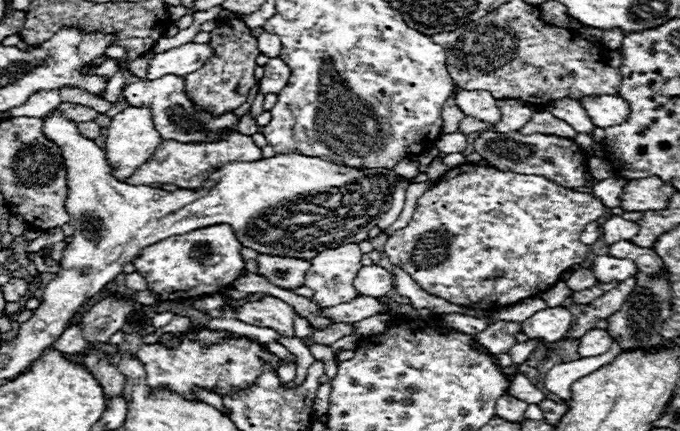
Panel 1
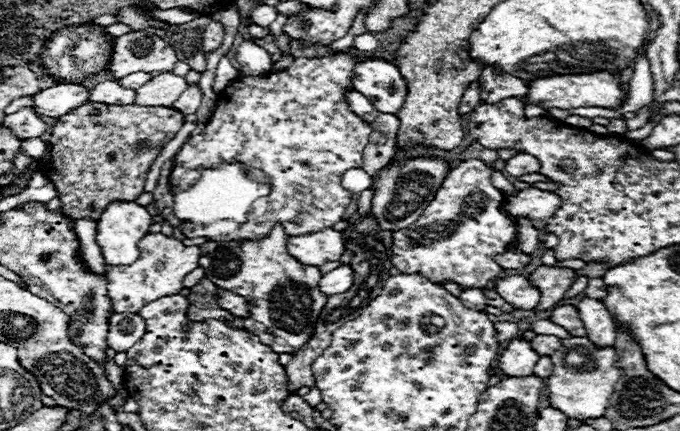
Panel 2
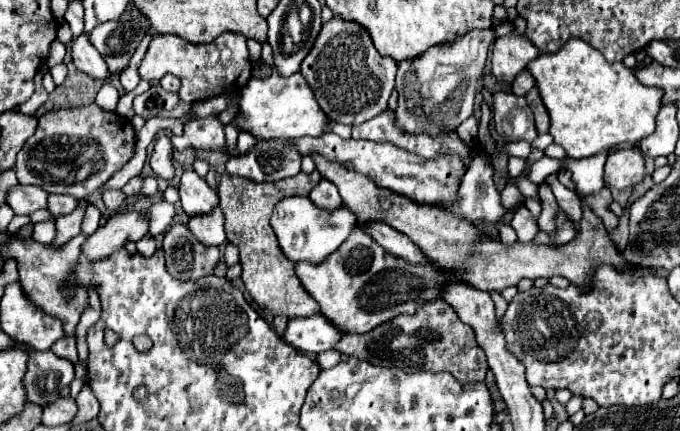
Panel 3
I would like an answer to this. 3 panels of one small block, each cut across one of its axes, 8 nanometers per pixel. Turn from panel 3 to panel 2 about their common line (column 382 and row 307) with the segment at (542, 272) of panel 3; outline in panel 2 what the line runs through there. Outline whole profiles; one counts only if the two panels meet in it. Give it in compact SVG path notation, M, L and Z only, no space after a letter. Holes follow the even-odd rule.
M204 278L200 284L196 284L190 290L192 292L188 296L188 302L190 302L188 318L192 318L192 320L222 320L224 324L228 324L232 328L244 328L242 318L232 316L230 312L220 308L218 288L216 288L216 284L208 282L208 278Z

